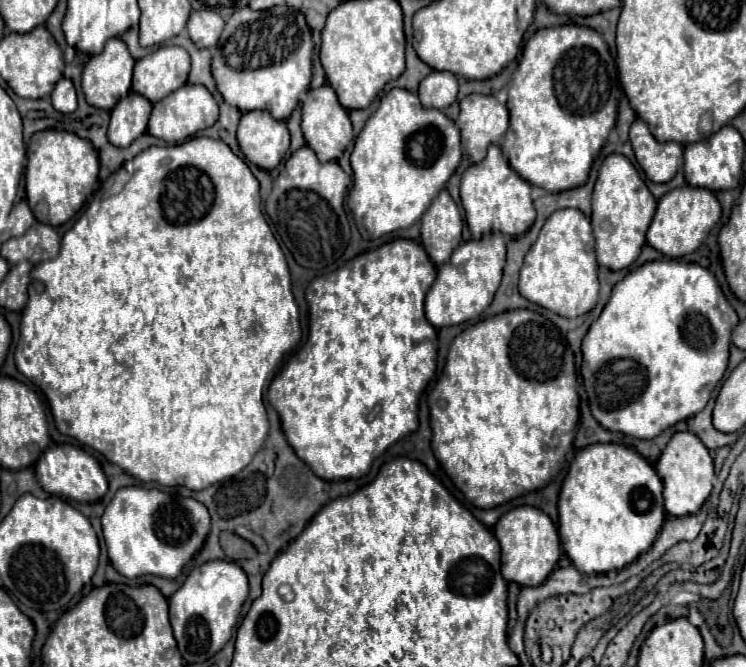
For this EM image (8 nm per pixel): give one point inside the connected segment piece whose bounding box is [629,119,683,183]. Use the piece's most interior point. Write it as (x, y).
(660, 161)

